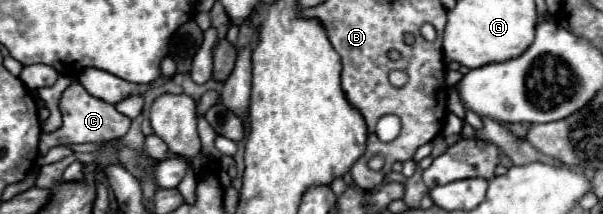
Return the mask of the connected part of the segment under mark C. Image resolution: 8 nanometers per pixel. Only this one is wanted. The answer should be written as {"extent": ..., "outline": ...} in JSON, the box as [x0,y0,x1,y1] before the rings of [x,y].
{"extent":[40,84,130,154],"outline":[[[82,84],[68,86],[62,92],[58,108],[60,108],[60,114],[62,114],[62,126],[54,132],[48,132],[48,134],[40,136],[40,154],[46,154],[50,148],[58,146],[58,142],[64,144],[64,146],[70,146],[70,144],[84,144],[84,142],[116,140],[116,138],[122,138],[130,128],[130,118],[128,116],[120,114],[112,104],[90,96],[84,90]]]}

